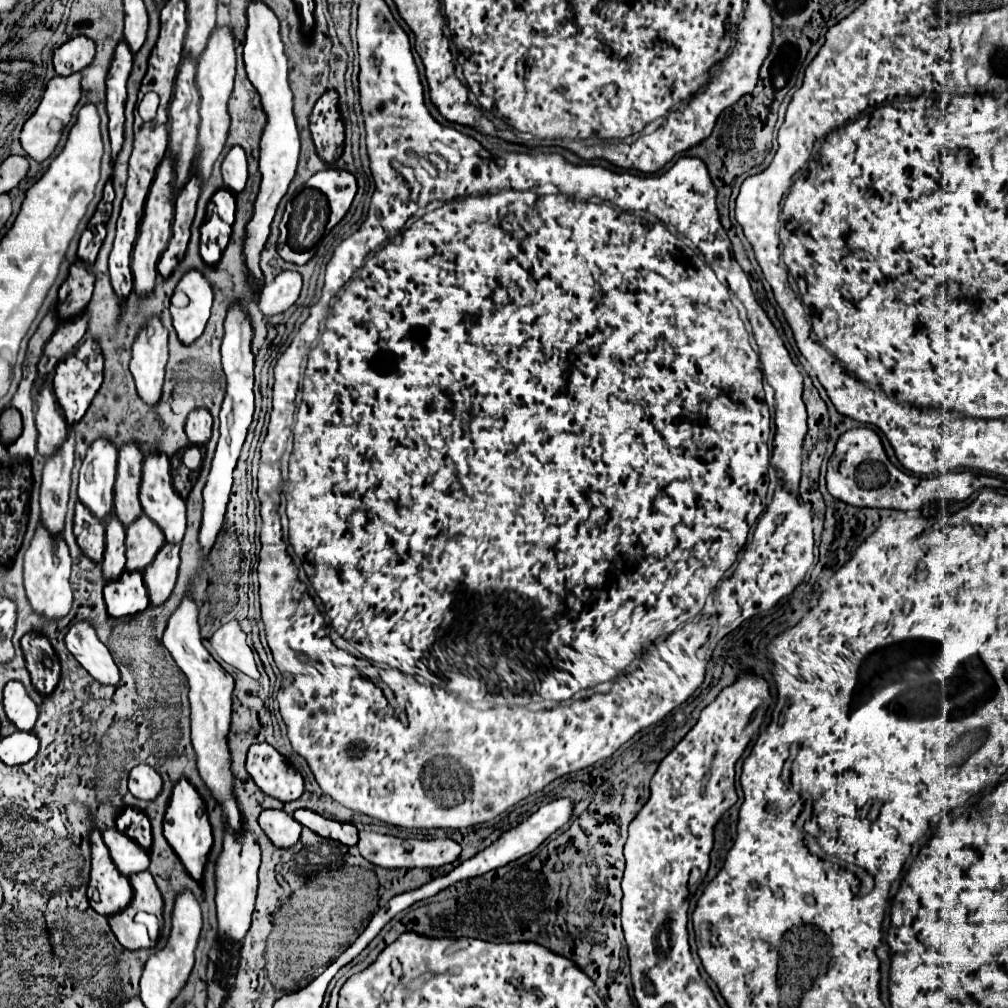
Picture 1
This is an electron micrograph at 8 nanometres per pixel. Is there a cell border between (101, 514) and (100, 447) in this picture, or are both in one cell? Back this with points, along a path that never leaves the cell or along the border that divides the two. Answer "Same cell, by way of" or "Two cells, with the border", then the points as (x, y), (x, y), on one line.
Same cell, by way of (99, 508)

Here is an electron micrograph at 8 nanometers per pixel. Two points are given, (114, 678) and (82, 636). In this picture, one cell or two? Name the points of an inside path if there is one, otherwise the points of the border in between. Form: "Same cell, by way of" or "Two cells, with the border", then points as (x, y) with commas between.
Same cell, by way of (96, 657)

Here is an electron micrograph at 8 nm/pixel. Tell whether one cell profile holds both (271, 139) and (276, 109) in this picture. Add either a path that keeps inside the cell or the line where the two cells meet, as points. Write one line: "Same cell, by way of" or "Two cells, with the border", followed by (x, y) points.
Same cell, by way of (277, 124)

